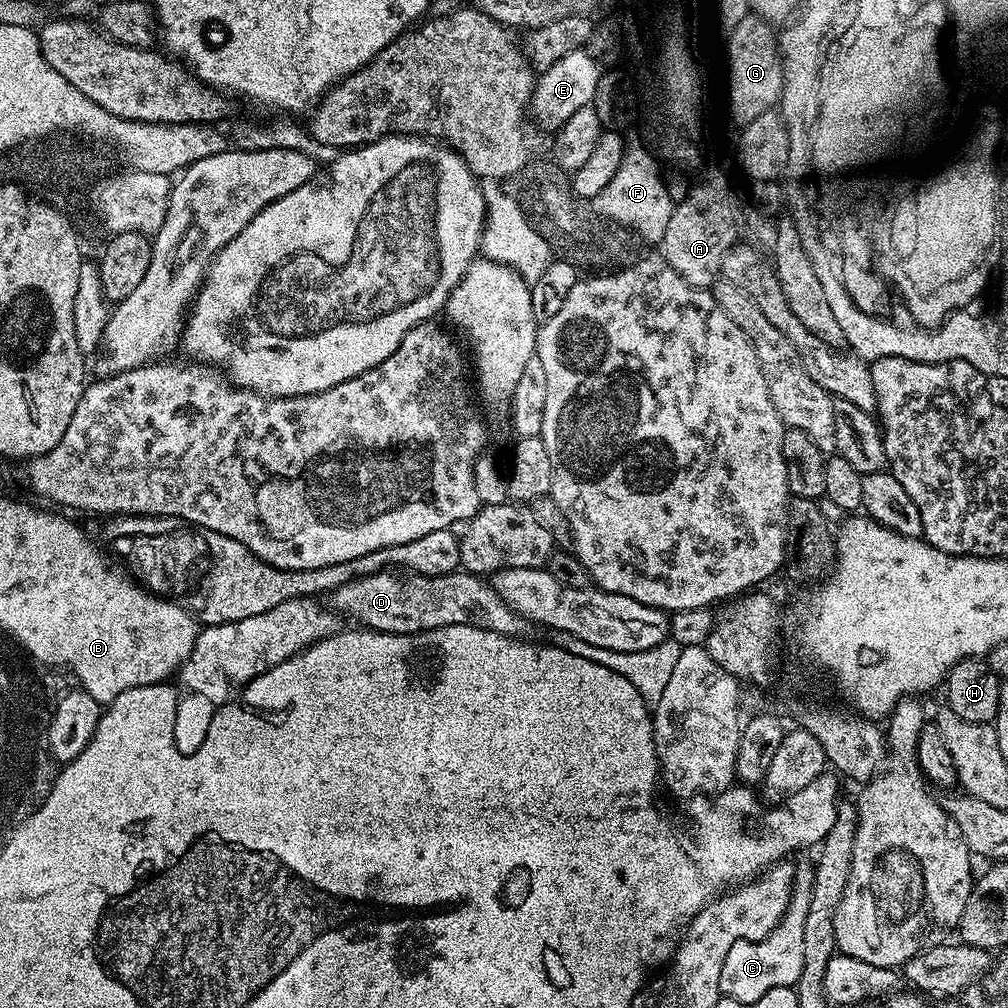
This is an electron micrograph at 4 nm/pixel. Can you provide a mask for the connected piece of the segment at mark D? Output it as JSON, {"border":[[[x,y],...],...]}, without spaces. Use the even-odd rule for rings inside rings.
{"border":[[[396,570],[375,572],[370,576],[360,576],[336,589],[331,593],[330,600],[333,609],[341,613],[348,612],[350,619],[360,623],[357,625],[374,632],[389,632],[399,636],[413,636],[426,630],[459,624],[485,628],[500,636],[513,638],[527,637],[530,629],[529,621],[506,606],[506,602],[498,598],[491,583],[463,570],[445,576],[401,574]]]}

